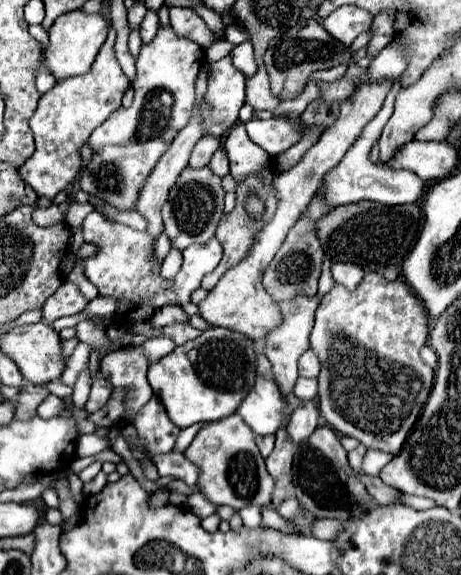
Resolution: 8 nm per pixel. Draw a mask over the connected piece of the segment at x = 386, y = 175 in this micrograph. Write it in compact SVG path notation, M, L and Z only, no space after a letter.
M399 81L393 83L393 87L391 87L391 91L389 91L389 95L387 95L387 99L383 103L383 109L363 129L359 139L349 147L349 151L343 157L343 161L325 175L325 181L323 181L325 187L327 187L325 199L327 199L327 203L331 207L339 207L339 205L345 205L345 203L357 203L357 201L363 201L363 199L385 203L385 205L405 205L405 203L415 203L423 195L425 181L419 175L415 175L411 171L405 171L405 169L391 169L387 165L381 165L381 163L371 163L371 159L369 159L369 151L379 141L381 131L383 131L385 123L389 121L389 117L393 113L395 95L397 95L399 89L401 89Z

